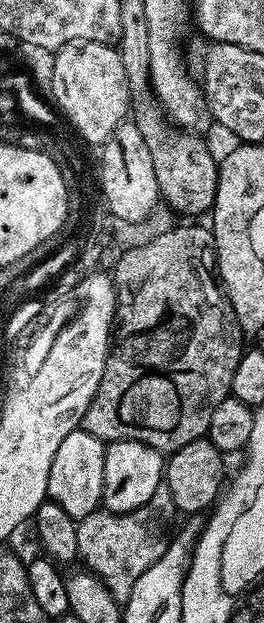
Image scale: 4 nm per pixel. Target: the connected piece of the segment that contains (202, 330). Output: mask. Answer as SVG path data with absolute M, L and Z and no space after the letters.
M176 225L148 242L137 244L128 253L122 255L114 268L114 284L116 287L116 316L114 318L114 336L110 342L111 348L106 359L106 371L102 375L102 383L86 411L82 428L98 440L111 443L113 441L137 441L154 447L165 455L177 453L186 443L201 440L210 427L210 417L214 409L230 396L234 371L238 371L238 363L242 359L246 348L246 334L241 329L238 319L234 315L228 298L218 284L218 270L216 267L216 244L211 228L204 225Z

